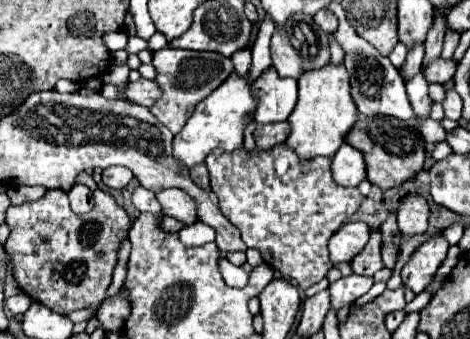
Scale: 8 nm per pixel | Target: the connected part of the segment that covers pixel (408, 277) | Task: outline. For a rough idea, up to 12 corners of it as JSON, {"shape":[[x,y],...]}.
{"shape":[[422,244],[402,268],[404,286],[424,292],[450,244]]}

